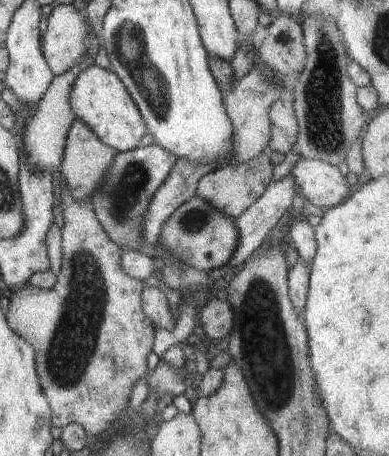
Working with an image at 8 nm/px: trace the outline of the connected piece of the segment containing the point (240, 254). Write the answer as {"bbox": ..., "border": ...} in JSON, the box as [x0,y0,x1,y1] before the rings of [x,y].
{"bbox":[230,175,295,264],"border":[[[292,175],[277,182],[272,181],[265,193],[234,220],[239,230],[239,243],[230,264],[246,262],[265,242],[285,212],[292,211],[295,185]]]}

